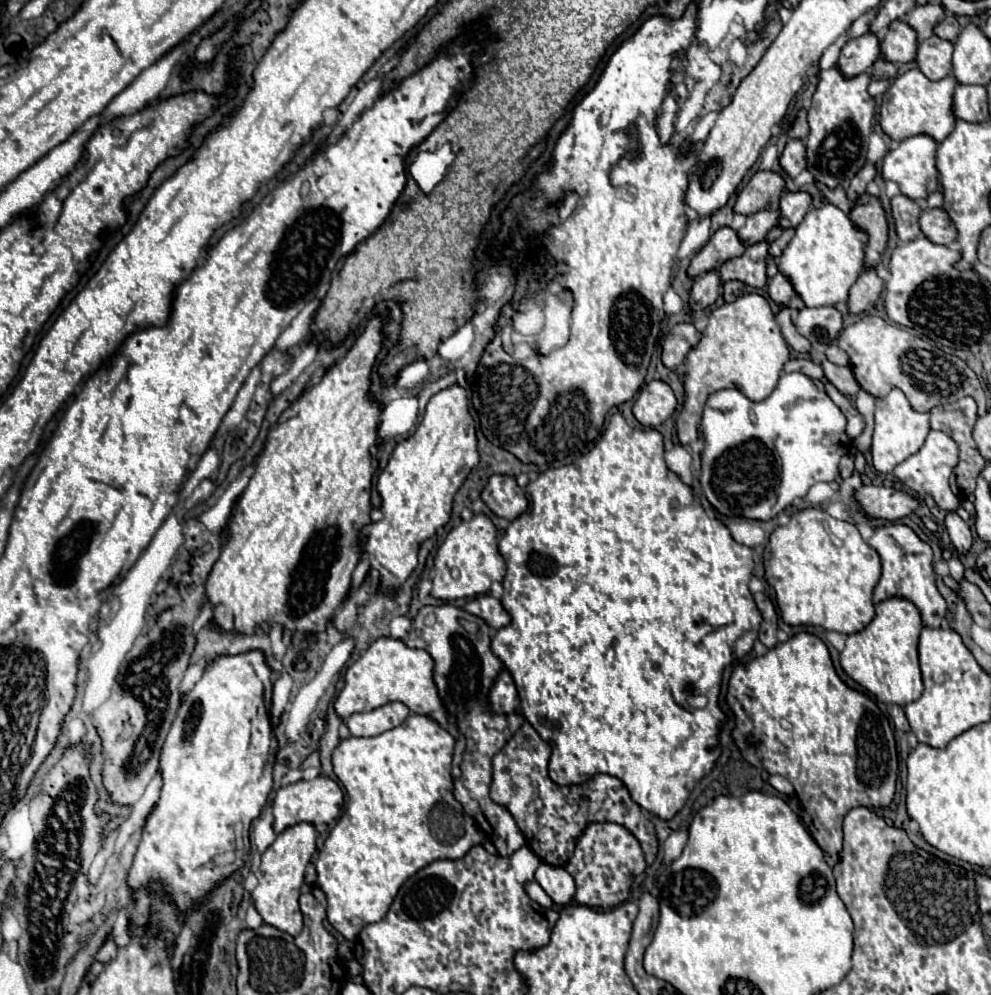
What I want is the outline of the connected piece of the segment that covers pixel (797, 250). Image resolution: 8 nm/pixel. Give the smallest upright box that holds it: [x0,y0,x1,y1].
[775,205,867,307]

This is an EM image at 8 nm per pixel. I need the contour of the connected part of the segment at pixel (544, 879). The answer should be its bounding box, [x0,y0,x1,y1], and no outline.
[535,863,575,905]

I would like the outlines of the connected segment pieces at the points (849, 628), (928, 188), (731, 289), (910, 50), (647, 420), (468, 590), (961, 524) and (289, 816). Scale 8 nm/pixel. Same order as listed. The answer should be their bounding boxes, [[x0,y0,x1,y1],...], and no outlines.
[[765,509,881,635],[881,135,939,199],[723,281,747,303],[879,21,917,63],[633,381,677,427],[431,515,505,601],[945,513,973,555],[273,775,343,835]]

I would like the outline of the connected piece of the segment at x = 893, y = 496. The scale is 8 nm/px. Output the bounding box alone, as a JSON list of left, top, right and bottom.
[855,485,919,521]

